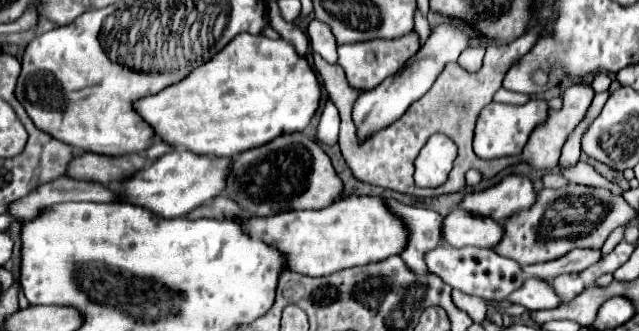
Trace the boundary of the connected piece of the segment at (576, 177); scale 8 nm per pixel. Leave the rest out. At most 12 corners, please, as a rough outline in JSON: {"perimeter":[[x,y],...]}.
{"perimeter":[[578,161],[562,169],[570,183],[608,187],[622,195],[614,183],[606,183],[602,175],[588,163]]}

